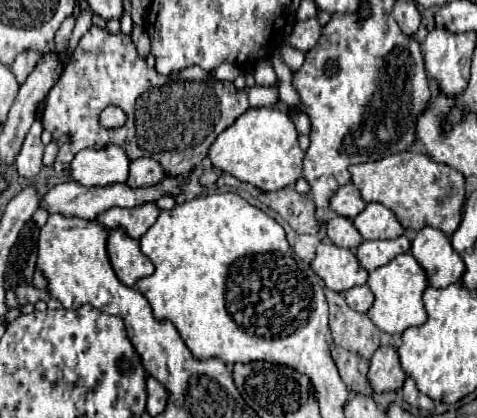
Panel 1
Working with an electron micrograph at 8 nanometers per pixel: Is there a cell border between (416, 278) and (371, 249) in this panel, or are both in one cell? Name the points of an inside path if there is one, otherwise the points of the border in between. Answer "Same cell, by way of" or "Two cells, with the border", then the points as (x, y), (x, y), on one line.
Two cells, with the border (369, 273), (376, 270), (376, 268), (380, 268), (380, 266), (386, 266), (386, 264), (389, 264), (400, 254), (410, 253)

